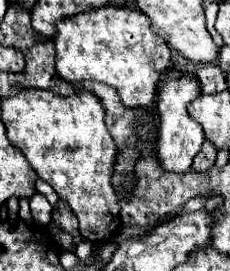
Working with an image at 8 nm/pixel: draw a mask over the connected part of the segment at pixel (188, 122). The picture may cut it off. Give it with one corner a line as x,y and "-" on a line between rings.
166,73
156,85
156,111
160,119
160,131
158,131
158,159
166,171
184,173
190,169
194,155
200,151
204,143
204,131
200,123
196,123
188,115
188,105
200,95
200,81
194,73
182,73
172,79

